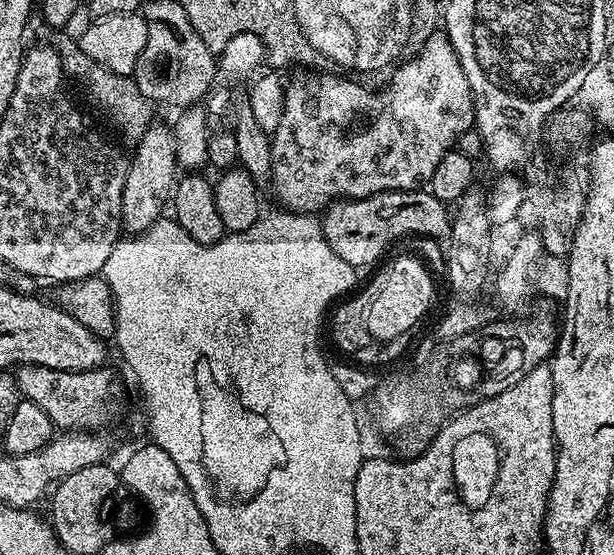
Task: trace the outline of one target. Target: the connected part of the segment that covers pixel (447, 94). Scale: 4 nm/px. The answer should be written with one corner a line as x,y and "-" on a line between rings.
445,34
430,36
418,55
409,57
392,73
394,77
382,96
357,84
354,81
357,79
342,74
302,76
286,84
284,114
280,126
276,126
269,137
270,184
283,209
318,214
339,200
363,200
381,192
421,189
432,178
436,166
440,166
440,158
455,147
465,132
474,128
474,95
468,86
464,66
460,66
460,58

